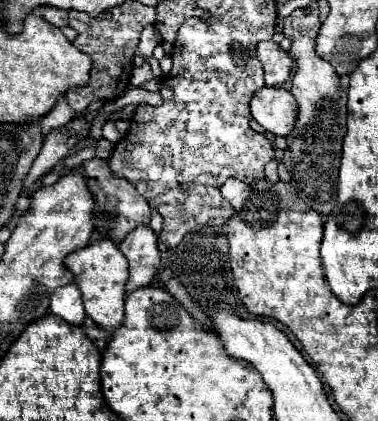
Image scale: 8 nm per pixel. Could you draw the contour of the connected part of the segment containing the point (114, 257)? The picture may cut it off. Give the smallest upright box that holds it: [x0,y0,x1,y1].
[65,239,127,331]

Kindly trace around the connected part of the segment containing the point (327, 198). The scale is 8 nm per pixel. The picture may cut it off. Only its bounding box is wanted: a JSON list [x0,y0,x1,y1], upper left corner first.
[283,1,347,215]

